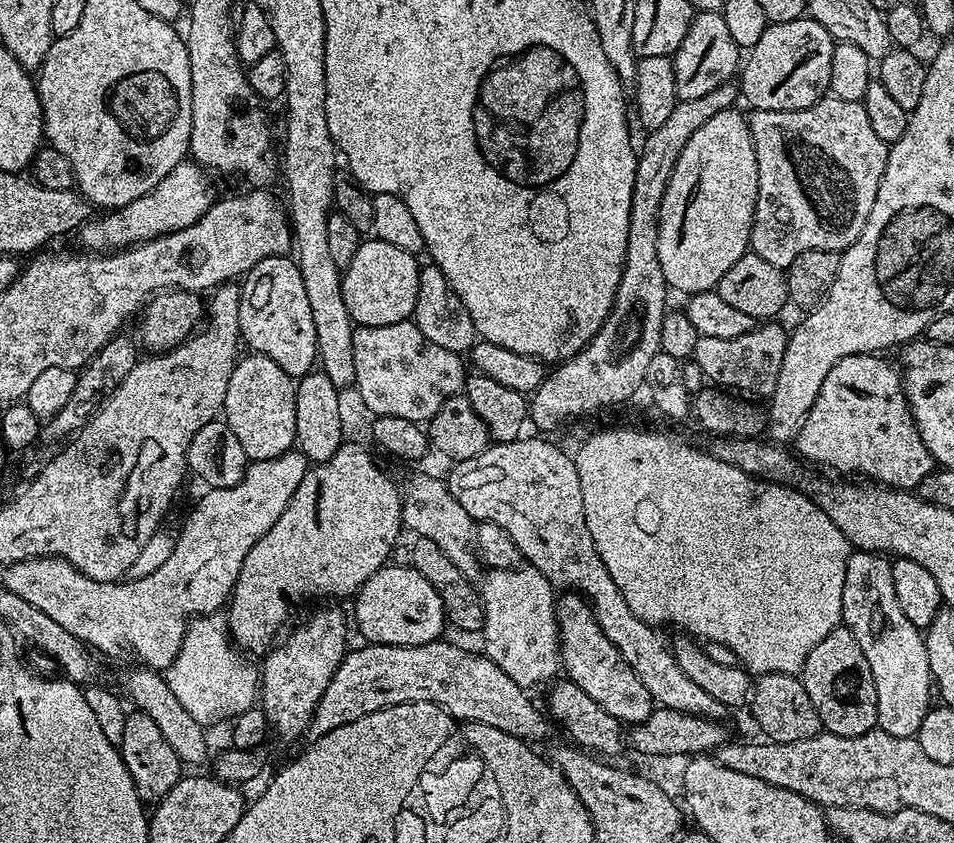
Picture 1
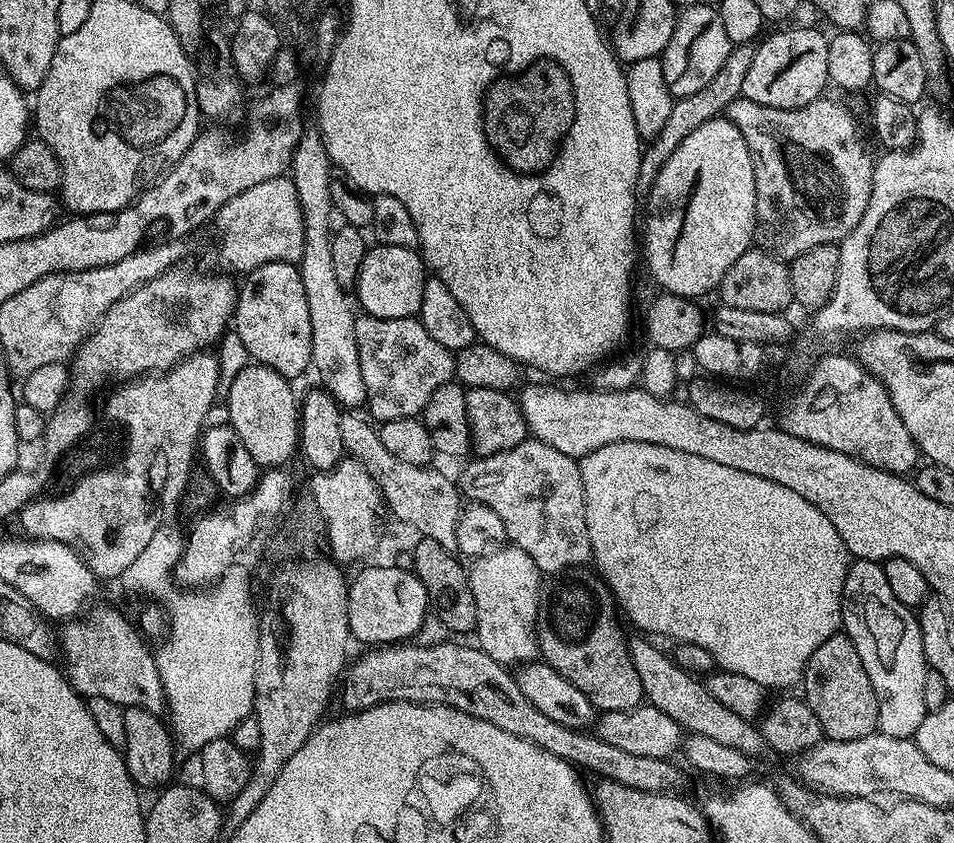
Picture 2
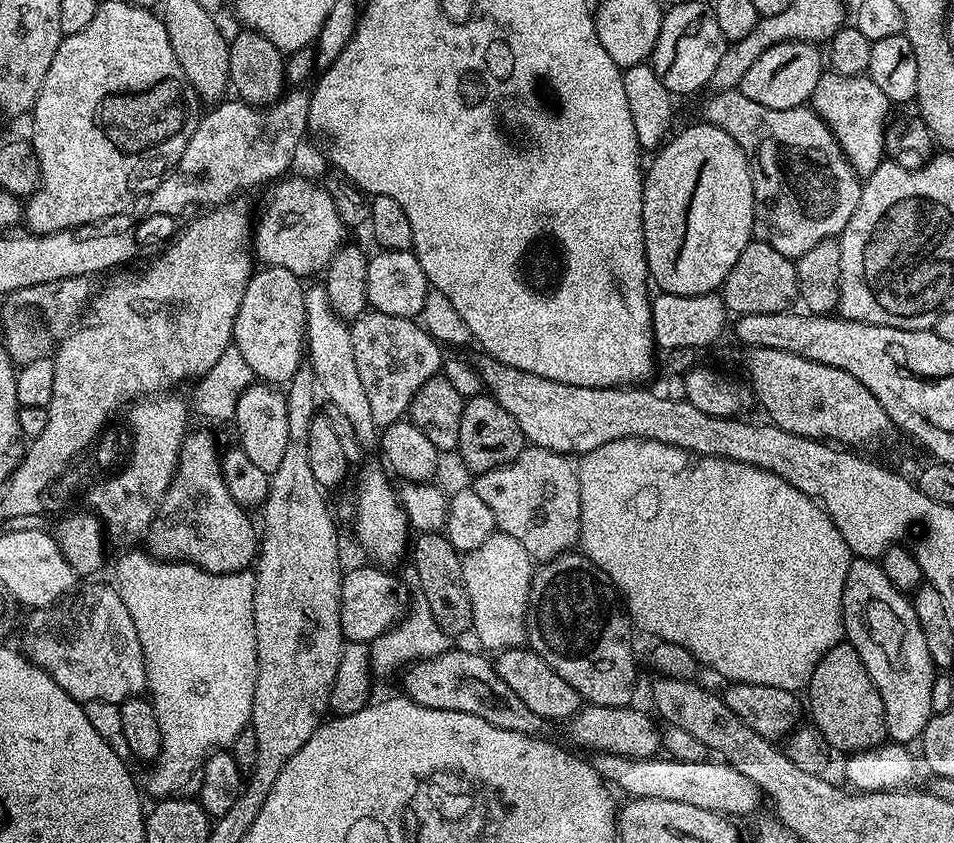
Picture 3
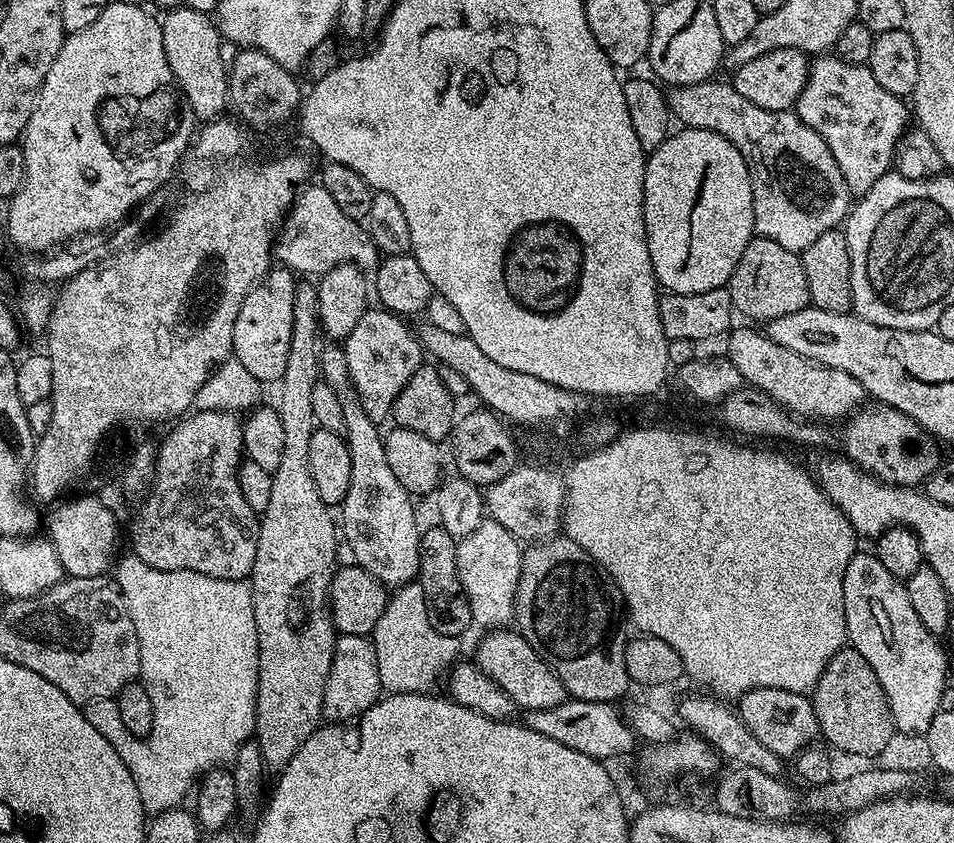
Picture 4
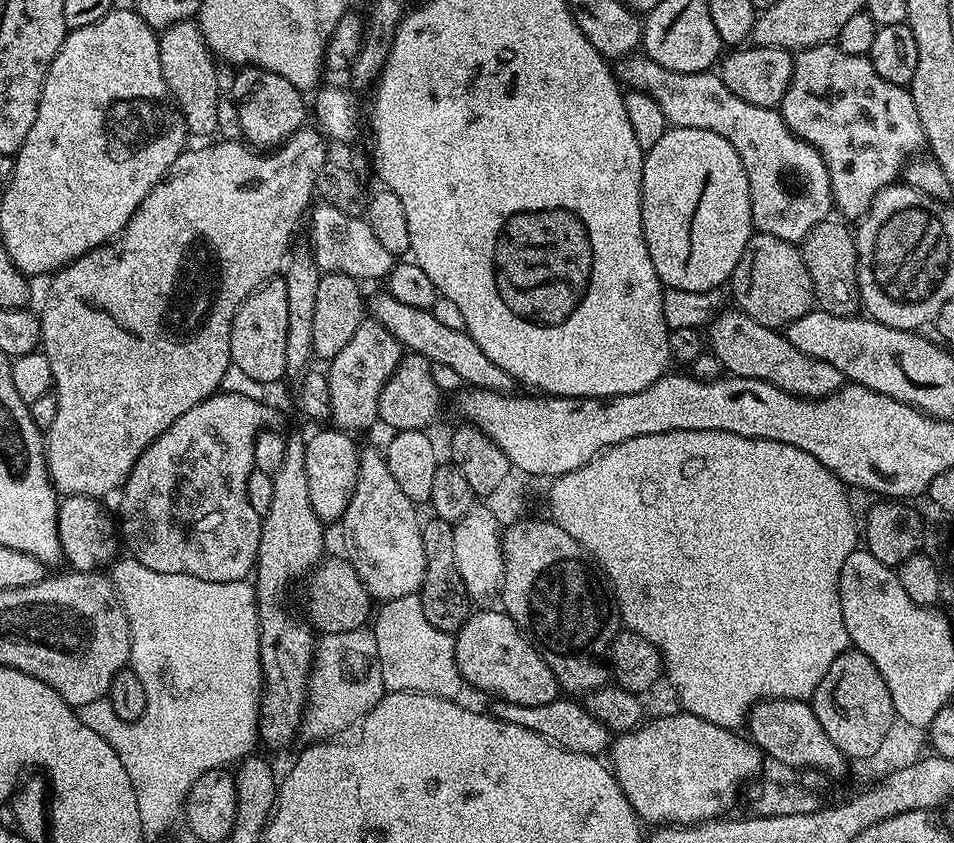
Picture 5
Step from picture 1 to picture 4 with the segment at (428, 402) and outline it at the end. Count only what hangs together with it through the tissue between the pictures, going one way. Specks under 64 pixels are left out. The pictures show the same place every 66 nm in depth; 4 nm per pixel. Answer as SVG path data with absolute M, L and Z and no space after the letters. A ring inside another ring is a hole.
M372 306L362 314L358 326L354 326L354 330L350 330L348 337L342 341L352 388L366 414L377 422L389 419L398 394L402 394L406 382L410 382L410 378L426 360L419 335L413 329L411 332L403 323L407 324L397 313Z

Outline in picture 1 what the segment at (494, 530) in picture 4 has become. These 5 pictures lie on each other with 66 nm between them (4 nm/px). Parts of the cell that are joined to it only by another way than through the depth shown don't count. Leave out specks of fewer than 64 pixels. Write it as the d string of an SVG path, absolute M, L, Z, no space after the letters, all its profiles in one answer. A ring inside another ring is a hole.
M531 566L493 568L483 577L478 591L484 602L483 655L506 670L525 690L535 684L547 685L561 675L560 633L556 630L554 586Z

